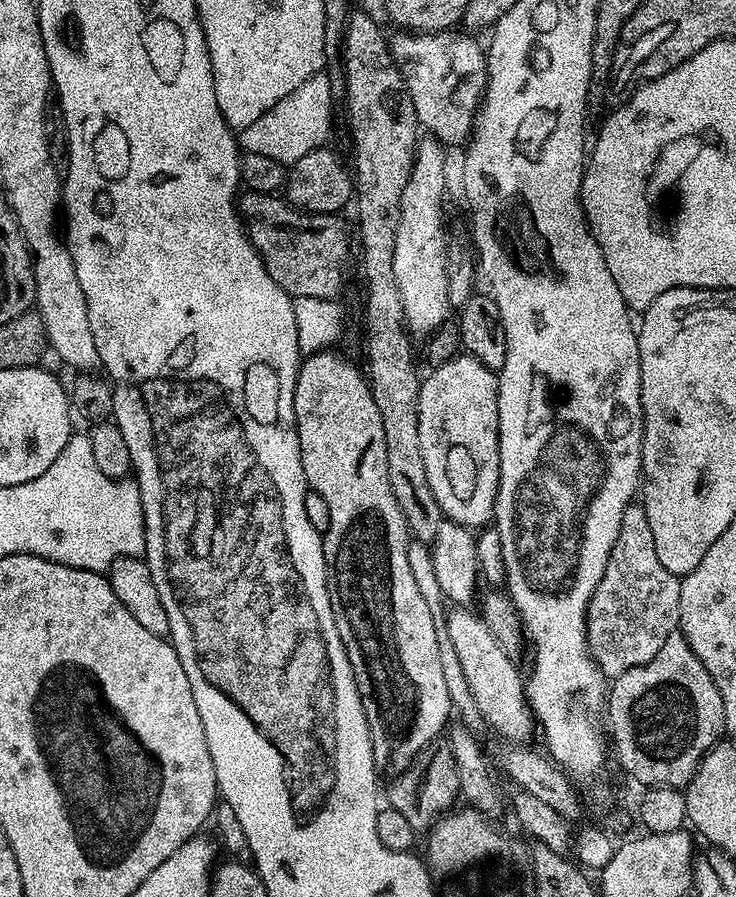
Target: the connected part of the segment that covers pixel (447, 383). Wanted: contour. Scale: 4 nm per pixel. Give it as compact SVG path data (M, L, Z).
M457 354L444 364L435 365L429 376L423 377L420 385L420 409L418 410L418 439L422 441L422 462L426 466L426 478L430 482L430 490L434 490L434 498L438 502L445 517L458 522L464 528L479 530L493 519L498 494L498 478L500 477L500 427L498 426L498 390L500 382L497 373L492 372L482 362L467 354Z

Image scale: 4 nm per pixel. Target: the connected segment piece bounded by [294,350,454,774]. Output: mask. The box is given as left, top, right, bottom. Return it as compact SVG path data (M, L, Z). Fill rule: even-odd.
M321 350L303 357L294 386L294 414L304 477L308 479L309 489L322 494L330 509L330 526L322 536L330 606L370 726L372 757L381 773L399 774L415 762L416 755L426 745L439 737L436 735L440 731L445 731L448 715L452 716L454 711L442 674L434 621L410 570L406 518L398 510L398 498L394 498L386 474L382 414L378 414L378 402L374 402L367 375L336 350Z

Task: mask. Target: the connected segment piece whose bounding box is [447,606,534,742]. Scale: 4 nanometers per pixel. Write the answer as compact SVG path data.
M460 606L447 613L449 636L454 642L455 653L462 664L470 693L473 694L478 710L484 716L485 725L494 728L508 742L528 742L534 732L534 717L524 695L525 679L516 669L517 661L498 646L498 638L490 634L483 620L475 611Z

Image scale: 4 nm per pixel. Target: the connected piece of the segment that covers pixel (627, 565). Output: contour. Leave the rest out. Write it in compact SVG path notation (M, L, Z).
M636 502L629 504L622 514L620 533L602 574L602 582L598 582L588 603L588 648L605 677L615 678L626 674L626 670L634 670L634 666L650 662L650 658L658 654L662 642L677 631L680 622L680 582L681 577L670 574L670 570L658 562L658 554L654 551L654 533L650 530L650 522L646 522L643 507Z

